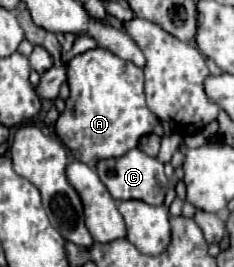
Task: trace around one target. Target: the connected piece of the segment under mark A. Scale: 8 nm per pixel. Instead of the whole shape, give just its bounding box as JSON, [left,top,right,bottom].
[55,47,157,169]

